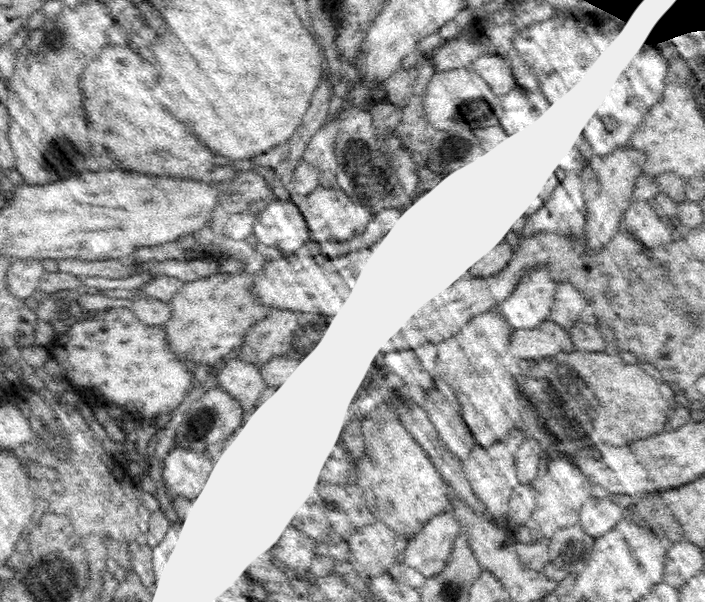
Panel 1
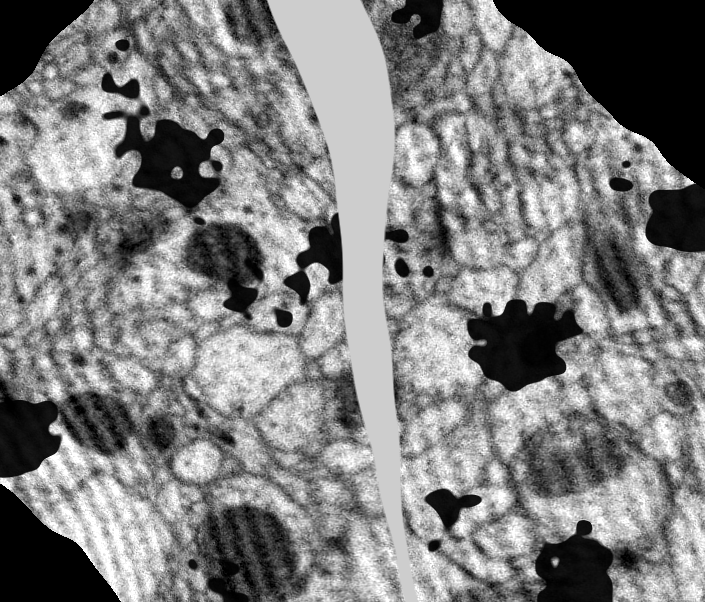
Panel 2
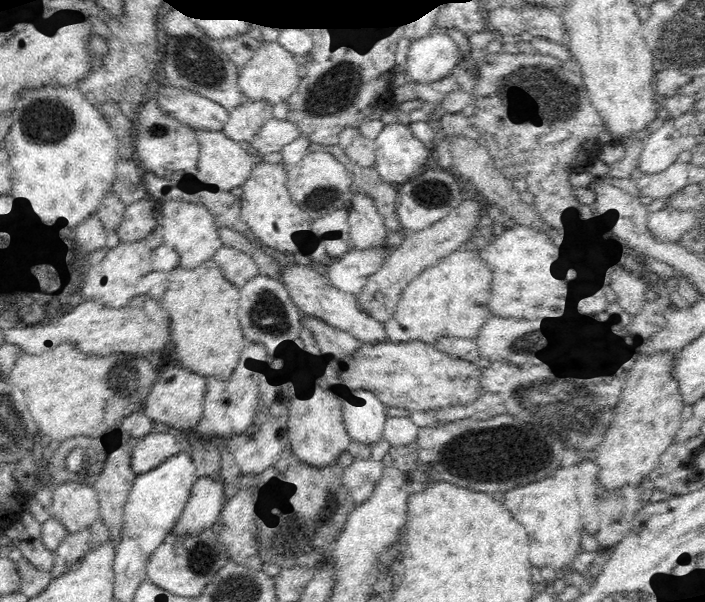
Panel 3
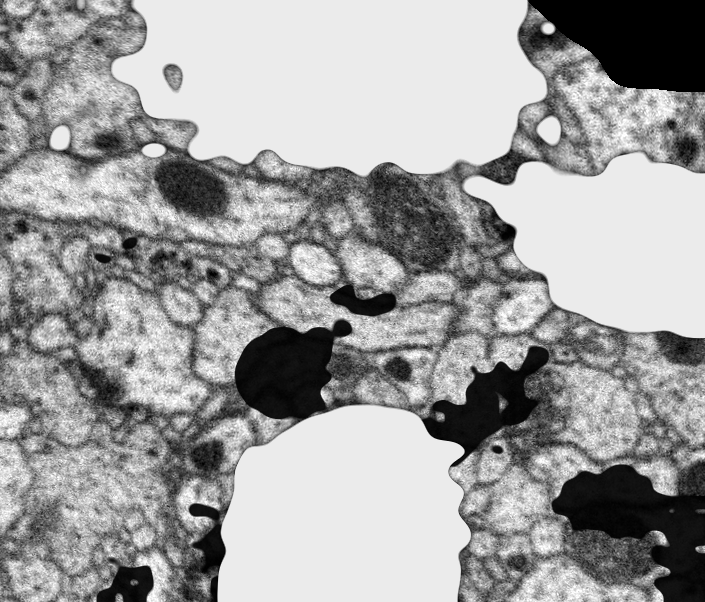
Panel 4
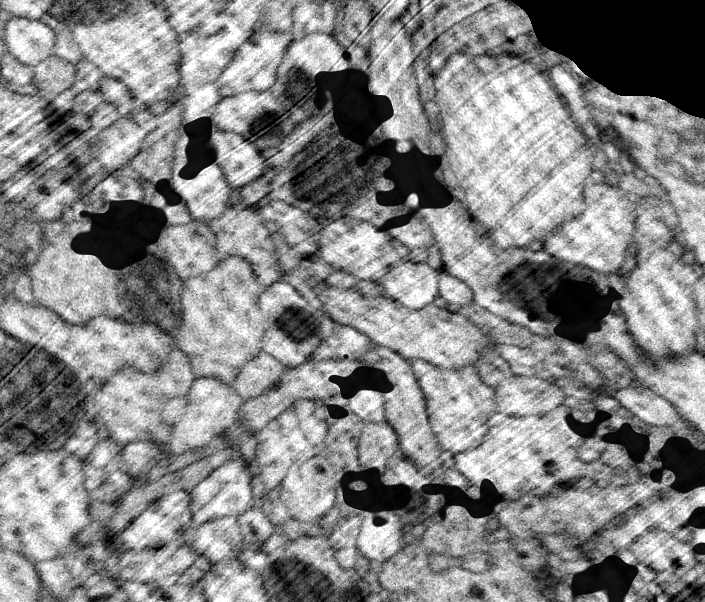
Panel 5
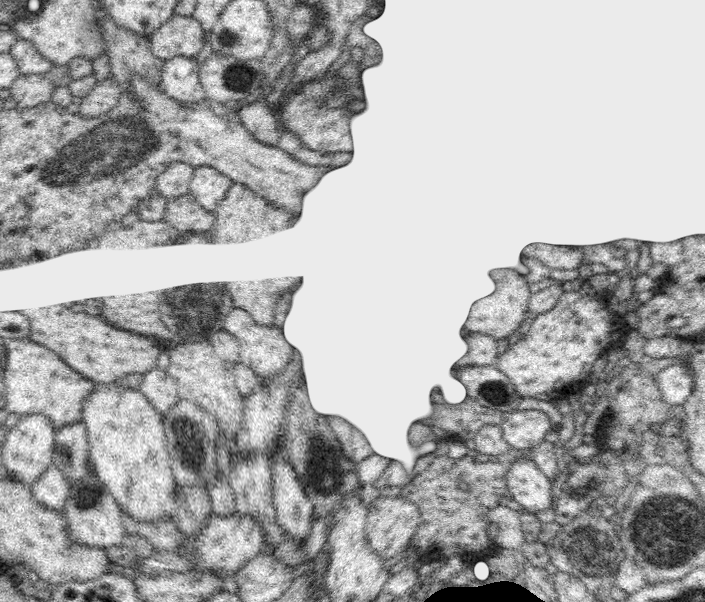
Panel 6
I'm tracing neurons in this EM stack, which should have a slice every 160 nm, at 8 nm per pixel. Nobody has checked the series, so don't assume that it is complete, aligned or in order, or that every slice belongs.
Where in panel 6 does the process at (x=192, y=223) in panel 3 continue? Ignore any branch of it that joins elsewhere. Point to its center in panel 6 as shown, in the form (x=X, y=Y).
(x=262, y=347)

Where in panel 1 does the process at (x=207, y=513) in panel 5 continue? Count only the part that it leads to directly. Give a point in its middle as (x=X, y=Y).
(x=430, y=552)

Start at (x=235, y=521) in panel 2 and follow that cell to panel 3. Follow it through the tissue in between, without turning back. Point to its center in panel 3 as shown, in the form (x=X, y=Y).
(x=315, y=427)

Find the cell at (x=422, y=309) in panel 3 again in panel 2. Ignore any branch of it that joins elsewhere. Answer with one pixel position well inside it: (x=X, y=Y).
(x=244, y=375)

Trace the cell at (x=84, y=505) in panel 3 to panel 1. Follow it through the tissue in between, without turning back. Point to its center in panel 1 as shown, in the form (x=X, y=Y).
(x=641, y=219)

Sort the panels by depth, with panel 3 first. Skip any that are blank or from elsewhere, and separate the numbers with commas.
3, 5, 4, 1, 6, 2

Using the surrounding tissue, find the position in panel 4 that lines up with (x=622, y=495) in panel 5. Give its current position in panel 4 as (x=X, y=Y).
(x=32, y=350)

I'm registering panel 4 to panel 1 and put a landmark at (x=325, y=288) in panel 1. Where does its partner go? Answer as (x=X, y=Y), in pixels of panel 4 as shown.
(x=366, y=321)

